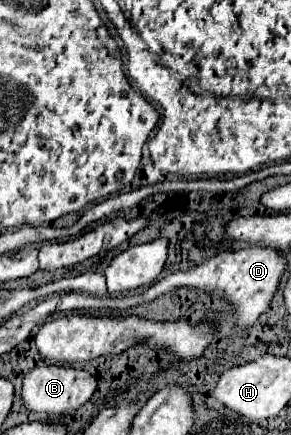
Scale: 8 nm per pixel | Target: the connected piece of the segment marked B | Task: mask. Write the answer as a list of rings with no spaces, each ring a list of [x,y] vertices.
[[[43,365],[43,367],[35,367],[33,371],[29,371],[25,375],[25,379],[23,379],[23,403],[29,409],[41,411],[41,413],[53,413],[53,415],[73,413],[75,409],[79,409],[83,403],[89,401],[95,387],[97,387],[97,379],[89,371],[73,369],[73,367]]]

